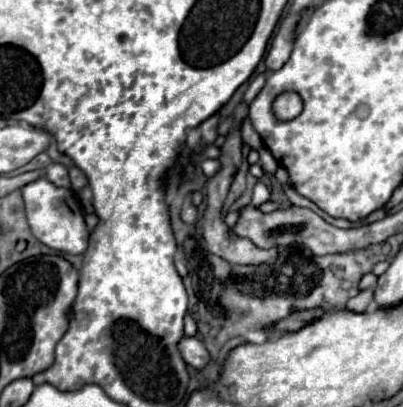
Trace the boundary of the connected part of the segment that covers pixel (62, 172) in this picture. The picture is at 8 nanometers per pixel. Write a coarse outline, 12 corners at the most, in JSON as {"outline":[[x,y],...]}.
{"outline":[[50,163],[46,177],[58,187],[70,187],[68,171],[62,163]]}

